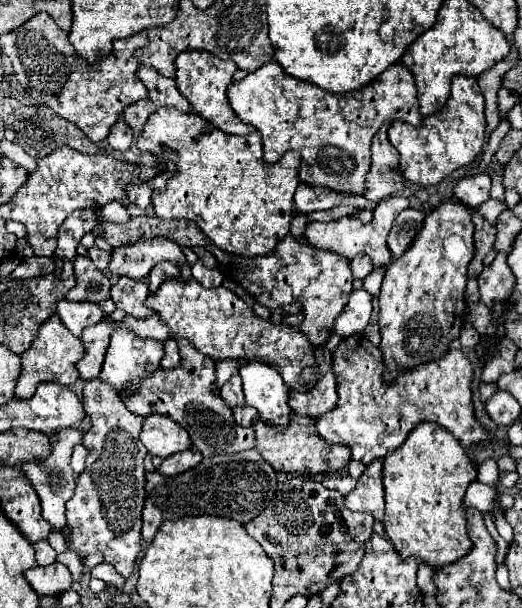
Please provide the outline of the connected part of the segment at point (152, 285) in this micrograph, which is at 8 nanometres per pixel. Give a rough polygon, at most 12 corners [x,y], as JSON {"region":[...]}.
{"region":[[162,262],[148,274],[154,292],[168,278],[180,278],[178,266]]}

